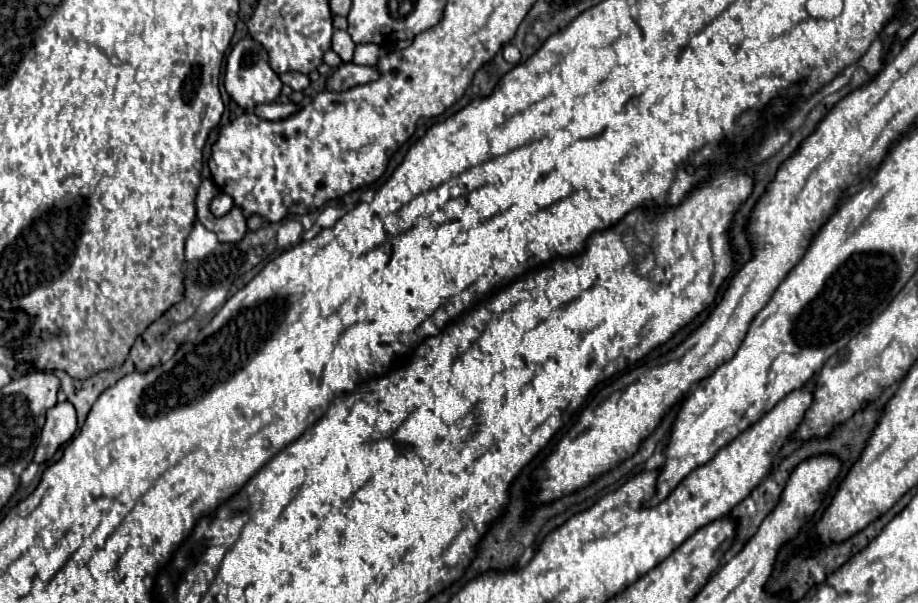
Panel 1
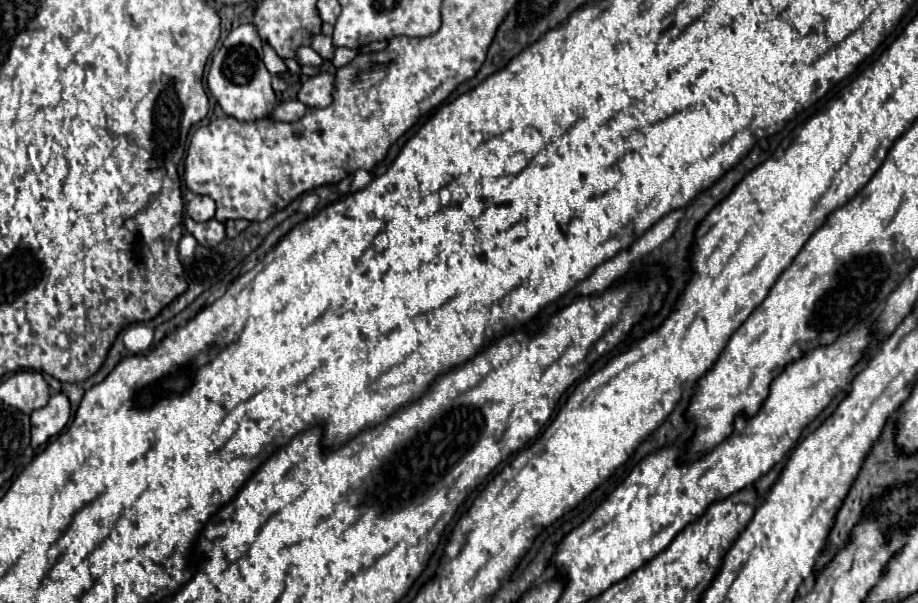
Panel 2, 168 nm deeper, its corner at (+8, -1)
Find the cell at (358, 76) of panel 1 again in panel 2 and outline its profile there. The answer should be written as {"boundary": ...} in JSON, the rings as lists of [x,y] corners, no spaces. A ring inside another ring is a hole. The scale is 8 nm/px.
{"boundary":[[[318,73],[302,83],[296,99],[306,107],[328,107],[332,103],[332,81],[334,77],[330,73]]]}

